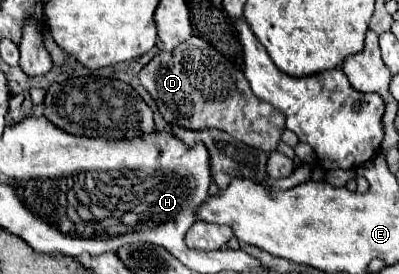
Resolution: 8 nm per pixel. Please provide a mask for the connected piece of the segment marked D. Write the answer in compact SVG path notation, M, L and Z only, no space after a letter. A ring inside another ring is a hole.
M198 36L188 38L186 42L176 46L172 52L156 54L140 70L140 82L150 92L150 96L156 100L156 106L158 106L162 118L170 126L186 126L190 130L220 128L220 130L226 130L230 136L238 138L240 142L246 142L246 144L250 144L254 148L266 150L266 152L274 152L276 150L276 144L278 144L278 140L282 136L282 130L286 128L284 114L280 110L276 110L274 106L258 100L252 94L242 70L238 70L228 58L224 58L218 50L214 50L210 44L206 44Z

